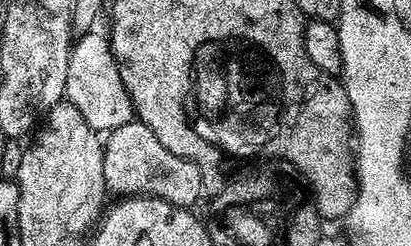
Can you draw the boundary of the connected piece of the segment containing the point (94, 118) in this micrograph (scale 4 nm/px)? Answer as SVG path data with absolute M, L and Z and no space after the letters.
M93 30L83 33L73 43L70 62L66 70L64 95L69 103L78 108L90 127L99 134L113 132L134 119L130 94L126 86L122 86L122 78L118 74L112 45L109 44L107 35L103 31L100 33L100 30Z

